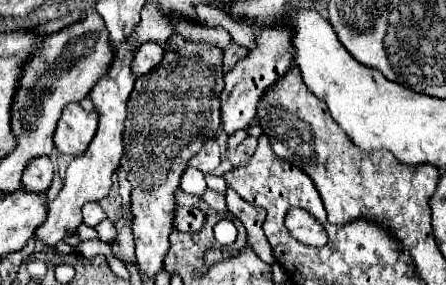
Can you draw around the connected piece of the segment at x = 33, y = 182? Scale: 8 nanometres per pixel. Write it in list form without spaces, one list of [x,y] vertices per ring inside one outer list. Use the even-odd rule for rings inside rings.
[[[47,155],[31,159],[23,171],[23,187],[29,191],[47,191],[53,171],[55,167]]]

